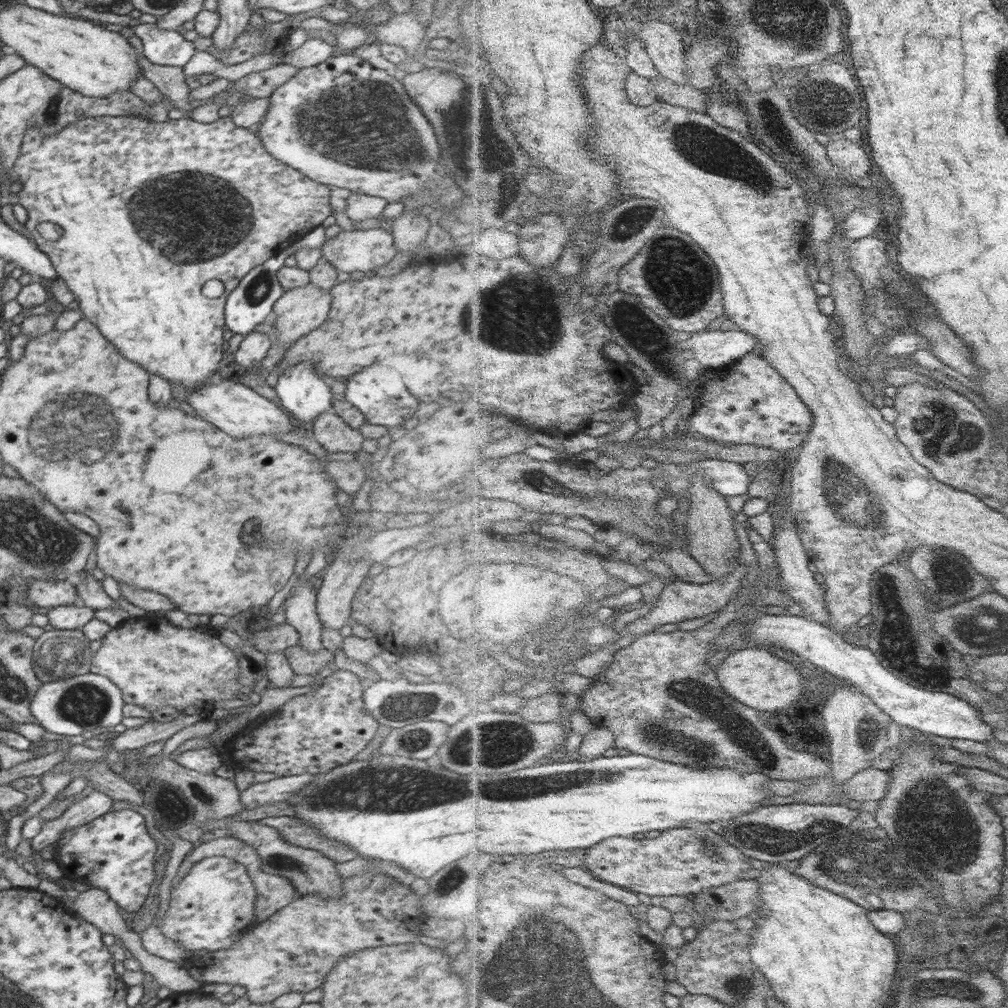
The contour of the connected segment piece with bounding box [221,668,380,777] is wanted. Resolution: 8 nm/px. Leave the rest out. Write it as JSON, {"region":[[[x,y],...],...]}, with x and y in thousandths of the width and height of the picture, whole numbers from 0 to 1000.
{"region":[[[336,665],[321,673],[312,684],[304,684],[304,688],[293,689],[276,703],[270,705],[258,720],[254,716],[246,717],[239,728],[232,729],[224,736],[219,748],[222,756],[230,757],[228,752],[238,762],[245,762],[253,766],[272,766],[274,770],[297,769],[298,767],[317,769],[348,756],[357,745],[363,743],[373,729],[376,716],[360,703],[360,685],[357,672],[345,665]]]}

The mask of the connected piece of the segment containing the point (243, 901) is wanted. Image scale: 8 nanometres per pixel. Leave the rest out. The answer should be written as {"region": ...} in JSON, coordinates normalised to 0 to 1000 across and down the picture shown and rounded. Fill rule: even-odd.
{"region":[[[220,848],[208,849],[193,855],[188,865],[171,880],[169,901],[158,922],[185,943],[225,941],[252,919],[254,890],[252,875],[241,857]]]}

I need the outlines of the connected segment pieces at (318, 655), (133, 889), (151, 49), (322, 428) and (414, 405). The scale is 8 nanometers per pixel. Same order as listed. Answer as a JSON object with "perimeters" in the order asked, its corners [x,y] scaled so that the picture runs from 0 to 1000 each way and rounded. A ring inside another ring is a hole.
{"perimeters":[[[[296,640],[285,643],[281,648],[294,670],[314,670],[324,660],[329,660],[332,649],[319,643],[306,647]]],[[[122,803],[119,805],[108,806],[101,810],[95,811],[93,813],[90,813],[88,817],[81,817],[75,821],[68,822],[67,825],[64,825],[58,833],[58,838],[55,843],[54,853],[62,860],[63,864],[63,870],[69,871],[73,874],[83,875],[89,877],[89,879],[98,881],[99,883],[104,883],[107,886],[107,889],[117,897],[118,900],[123,901],[127,905],[135,906],[143,894],[146,892],[147,885],[149,885],[149,880],[152,878],[155,871],[153,866],[153,847],[157,843],[157,839],[153,834],[153,831],[145,824],[145,813],[143,810],[130,803]]],[[[136,22],[131,24],[131,30],[141,41],[142,55],[153,64],[159,64],[164,67],[183,66],[195,52],[191,41],[183,39],[177,31],[161,30],[156,28],[153,23]]],[[[330,408],[316,411],[310,419],[309,428],[325,448],[354,449],[362,437],[356,426],[345,423]]],[[[363,365],[355,371],[348,371],[343,381],[343,398],[352,403],[364,415],[367,421],[390,424],[399,422],[403,416],[415,407],[415,397],[405,391],[397,371],[383,365]]]]}

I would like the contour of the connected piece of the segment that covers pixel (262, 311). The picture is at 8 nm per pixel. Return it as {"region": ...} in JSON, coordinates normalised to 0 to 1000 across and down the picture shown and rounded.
{"region":[[[317,223],[303,232],[297,239],[285,245],[276,253],[264,258],[258,264],[253,264],[243,275],[238,277],[236,284],[228,290],[223,300],[223,323],[232,331],[244,333],[253,323],[267,316],[273,300],[283,291],[283,287],[277,282],[275,270],[283,263],[285,255],[293,253],[298,247],[318,247],[322,242],[322,226]]]}

